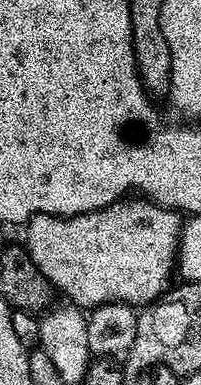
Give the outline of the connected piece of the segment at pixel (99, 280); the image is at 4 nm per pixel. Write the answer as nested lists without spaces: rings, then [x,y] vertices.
[[[124,197],[117,203],[84,215],[35,215],[25,224],[25,246],[33,265],[59,292],[80,309],[99,307],[102,303],[150,305],[168,290],[171,275],[177,271],[181,215],[142,197]]]

